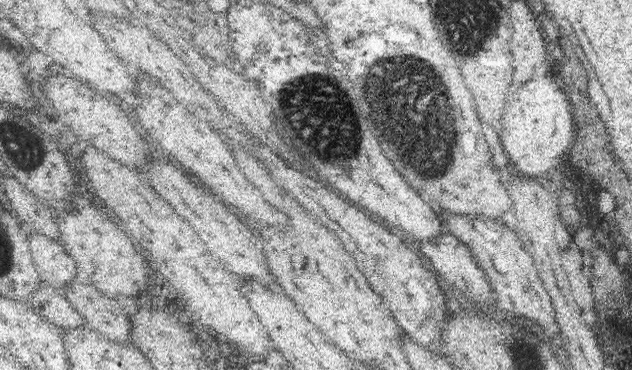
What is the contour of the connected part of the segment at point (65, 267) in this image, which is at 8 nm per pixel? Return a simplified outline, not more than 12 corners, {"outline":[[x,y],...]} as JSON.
{"outline":[[33,233],[29,241],[41,280],[64,289],[76,277],[62,246]]}

